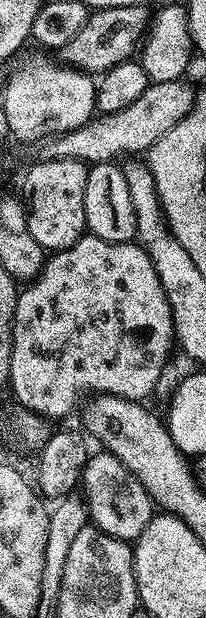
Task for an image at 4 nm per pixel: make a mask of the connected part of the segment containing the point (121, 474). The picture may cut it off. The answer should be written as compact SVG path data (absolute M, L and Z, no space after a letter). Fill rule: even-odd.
M106 451L92 452L83 468L81 493L86 500L90 524L105 531L105 535L113 535L113 539L121 539L134 543L145 531L153 516L151 496L141 487L141 483L113 454Z

